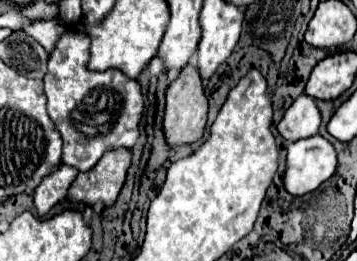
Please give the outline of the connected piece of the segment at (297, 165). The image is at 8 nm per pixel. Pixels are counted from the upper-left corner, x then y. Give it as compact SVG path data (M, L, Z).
M313 136L287 144L285 188L293 196L313 192L331 178L337 166L337 152L323 136Z

